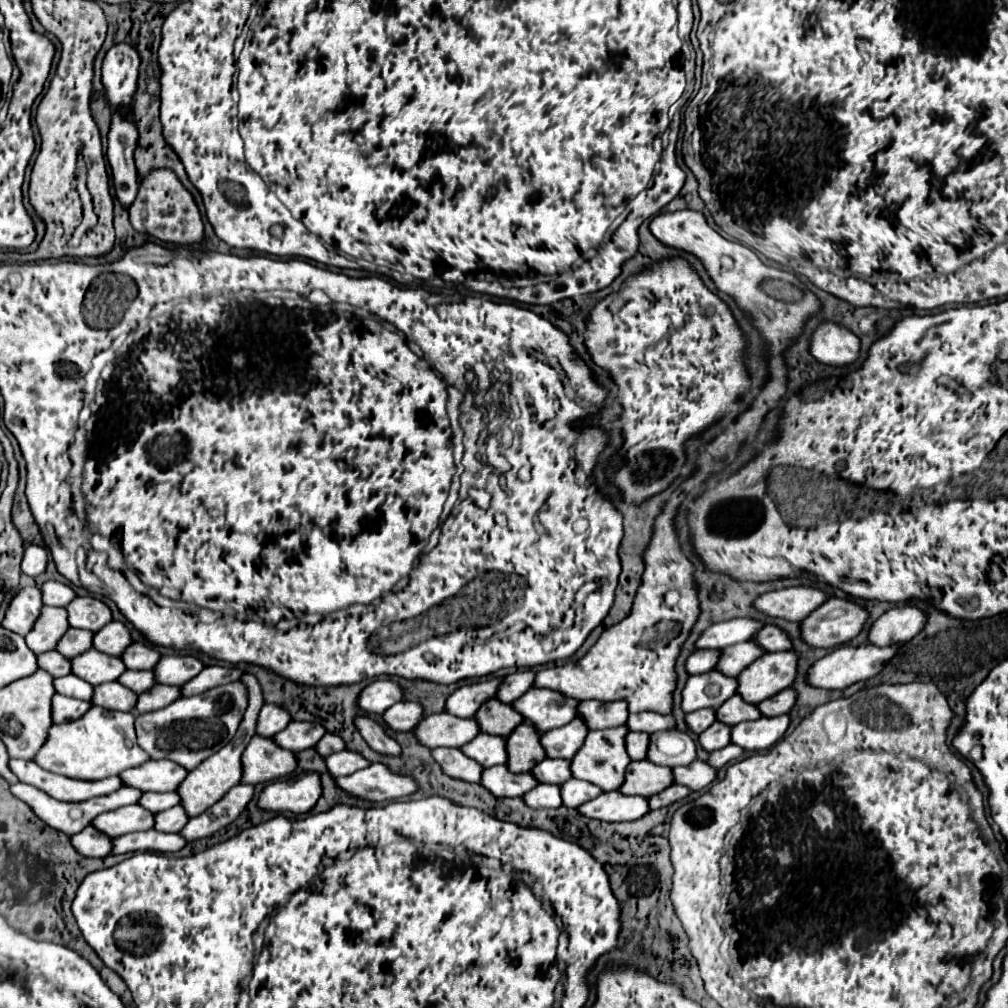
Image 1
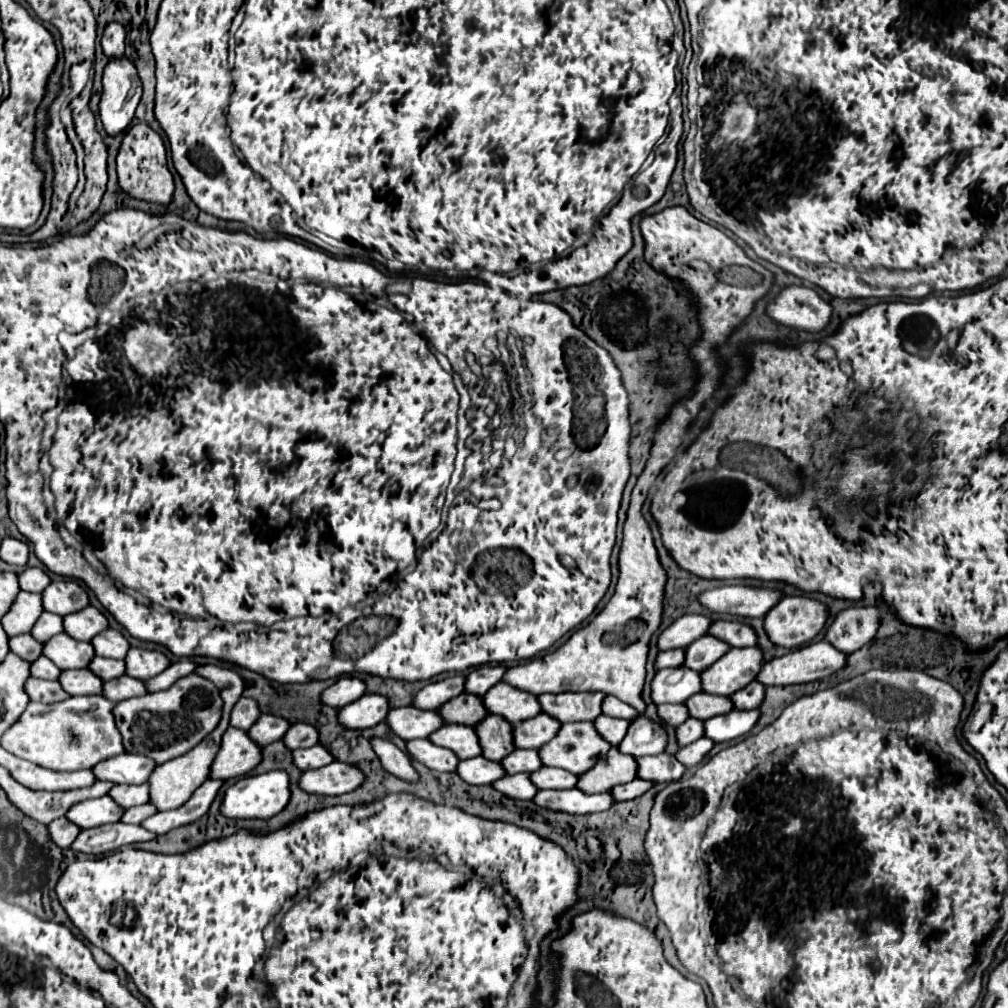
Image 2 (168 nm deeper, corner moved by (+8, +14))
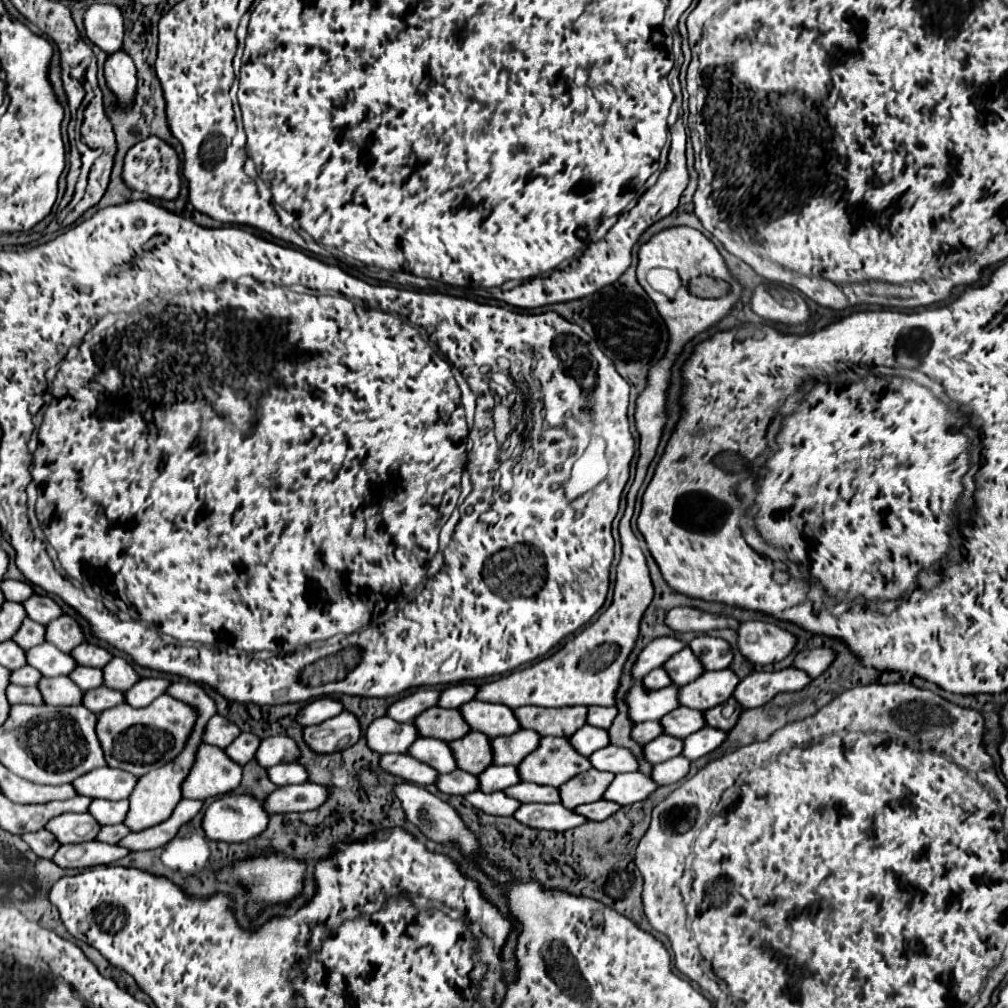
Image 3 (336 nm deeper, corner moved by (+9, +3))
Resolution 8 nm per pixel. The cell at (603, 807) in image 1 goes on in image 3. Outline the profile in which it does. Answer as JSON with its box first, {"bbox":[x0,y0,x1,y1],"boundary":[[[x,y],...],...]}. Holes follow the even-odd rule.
{"bbox":[513,803,587,831],"boundary":[[[561,803],[521,805],[513,817],[517,821],[521,821],[523,825],[529,825],[535,829],[549,829],[549,831],[567,831],[567,829],[573,829],[577,825],[587,823],[587,817],[567,809]]]}

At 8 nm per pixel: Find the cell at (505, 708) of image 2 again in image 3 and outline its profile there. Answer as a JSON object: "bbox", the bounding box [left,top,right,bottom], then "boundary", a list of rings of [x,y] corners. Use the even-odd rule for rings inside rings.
{"bbox":[459,699,519,739],"boundary":[[[473,699],[467,705],[461,705],[459,711],[471,725],[471,731],[481,731],[491,739],[519,731],[519,721],[515,721],[515,713],[513,709],[507,709],[507,705]]]}

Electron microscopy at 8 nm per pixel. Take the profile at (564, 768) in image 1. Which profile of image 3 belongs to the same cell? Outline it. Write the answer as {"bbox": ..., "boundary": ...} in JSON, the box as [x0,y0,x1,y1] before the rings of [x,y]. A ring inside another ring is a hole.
{"bbox":[479,765,521,793],"boundary":[[[491,765],[487,767],[481,775],[479,775],[479,783],[481,783],[481,791],[483,793],[493,793],[493,791],[503,791],[511,785],[517,785],[521,781],[519,771],[515,765]]]}

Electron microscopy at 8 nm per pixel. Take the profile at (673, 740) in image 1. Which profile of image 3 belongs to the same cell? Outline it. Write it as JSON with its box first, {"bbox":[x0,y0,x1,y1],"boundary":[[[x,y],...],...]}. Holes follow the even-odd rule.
{"bbox":[591,745,639,773],"boundary":[[[607,745],[599,751],[595,751],[591,757],[591,765],[599,771],[609,771],[609,773],[629,773],[629,771],[639,771],[639,761],[633,751],[625,747],[615,747]]]}

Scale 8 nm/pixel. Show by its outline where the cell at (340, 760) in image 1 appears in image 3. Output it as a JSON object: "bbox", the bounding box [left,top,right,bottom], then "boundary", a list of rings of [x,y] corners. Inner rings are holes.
{"bbox":[269,761,309,787],"boundary":[[[297,761],[293,763],[283,763],[283,765],[275,765],[269,771],[269,779],[283,787],[283,785],[297,785],[297,783],[305,783],[309,779],[307,769],[303,769],[303,765],[299,765]]]}

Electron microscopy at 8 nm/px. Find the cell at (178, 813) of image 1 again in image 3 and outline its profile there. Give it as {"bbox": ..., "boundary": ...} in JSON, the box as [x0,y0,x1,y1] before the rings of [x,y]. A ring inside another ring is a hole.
{"bbox":[97,823,131,843],"boundary":[[[125,823],[107,825],[107,827],[101,827],[97,839],[99,839],[99,841],[105,841],[105,843],[119,843],[127,833],[131,833],[131,829],[127,829]]]}

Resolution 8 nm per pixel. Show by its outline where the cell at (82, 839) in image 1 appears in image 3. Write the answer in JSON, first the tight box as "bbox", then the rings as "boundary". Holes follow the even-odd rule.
{"bbox":[23,829,61,859],"boundary":[[[47,829],[27,833],[27,835],[23,835],[23,841],[27,841],[29,847],[43,859],[51,859],[57,853],[57,849],[61,847],[61,843],[55,841],[55,835],[51,831],[47,831]]]}

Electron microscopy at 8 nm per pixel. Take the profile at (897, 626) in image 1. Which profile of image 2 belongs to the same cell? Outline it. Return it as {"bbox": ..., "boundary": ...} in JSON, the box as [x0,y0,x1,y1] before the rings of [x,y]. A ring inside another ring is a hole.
{"bbox":[824,606,880,654],"boundary":[[[854,606],[854,608],[842,610],[836,616],[836,620],[826,630],[824,640],[836,646],[836,650],[844,654],[852,654],[854,650],[864,646],[868,638],[872,638],[872,634],[876,634],[878,624],[880,624],[878,608]]]}

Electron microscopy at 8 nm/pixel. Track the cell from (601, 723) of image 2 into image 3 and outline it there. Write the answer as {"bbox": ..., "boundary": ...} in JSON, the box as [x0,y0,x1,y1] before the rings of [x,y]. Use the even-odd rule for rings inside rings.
{"bbox":[571,725,609,755],"boundary":[[[591,725],[579,729],[575,733],[575,737],[571,737],[571,745],[581,753],[581,755],[591,755],[597,749],[603,749],[605,745],[609,745],[609,733],[605,729],[595,729]]]}

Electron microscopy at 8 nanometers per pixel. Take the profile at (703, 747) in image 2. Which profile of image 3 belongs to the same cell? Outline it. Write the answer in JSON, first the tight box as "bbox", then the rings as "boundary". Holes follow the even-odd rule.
{"bbox":[651,755,691,785],"boundary":[[[679,755],[675,759],[669,759],[669,761],[655,765],[651,777],[659,785],[671,785],[671,783],[681,781],[689,773],[689,767],[691,767],[691,761],[687,761],[687,757],[683,757],[683,755]]]}

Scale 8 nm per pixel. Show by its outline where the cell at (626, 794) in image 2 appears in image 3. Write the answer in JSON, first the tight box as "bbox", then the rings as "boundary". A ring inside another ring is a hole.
{"bbox":[577,801,621,821],"boundary":[[[595,801],[595,803],[587,803],[587,805],[579,805],[577,811],[581,815],[587,815],[591,821],[603,821],[603,819],[609,819],[611,815],[615,815],[621,807],[615,805],[615,801]]]}

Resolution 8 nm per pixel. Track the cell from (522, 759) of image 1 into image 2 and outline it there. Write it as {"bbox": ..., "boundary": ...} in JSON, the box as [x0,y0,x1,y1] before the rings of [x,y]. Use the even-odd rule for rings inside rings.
{"bbox":[474,714,514,762],"boundary":[[[490,714],[484,720],[480,720],[474,726],[474,730],[480,740],[480,748],[482,748],[484,758],[498,762],[514,750],[512,726],[508,722],[504,722],[504,718],[496,718],[494,714]]]}

